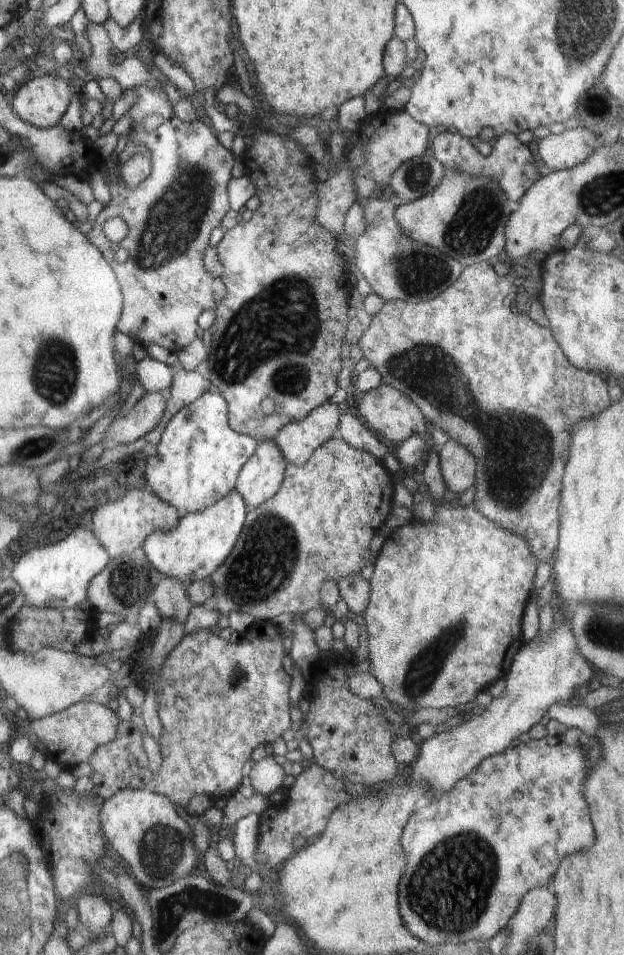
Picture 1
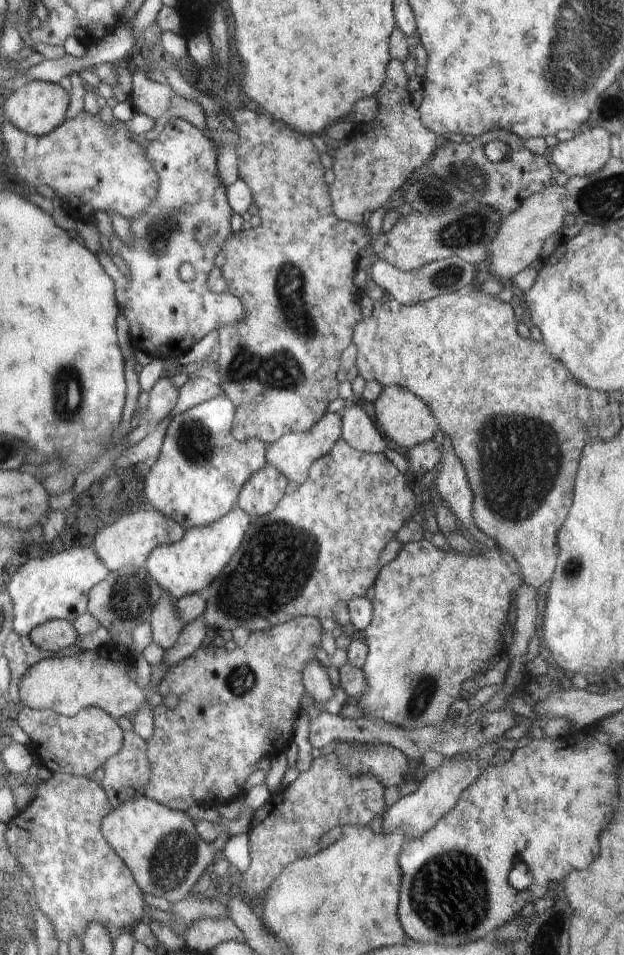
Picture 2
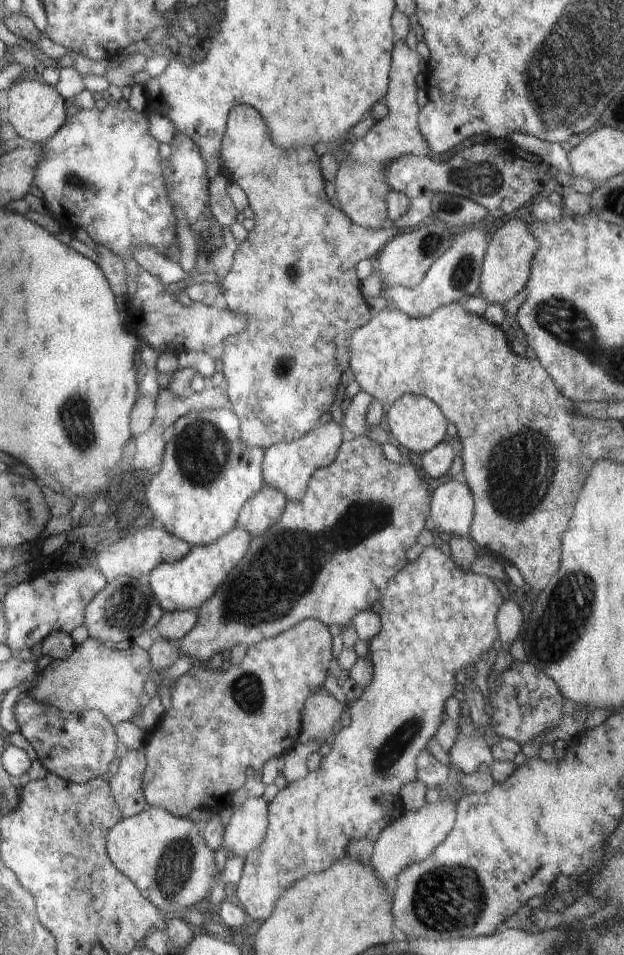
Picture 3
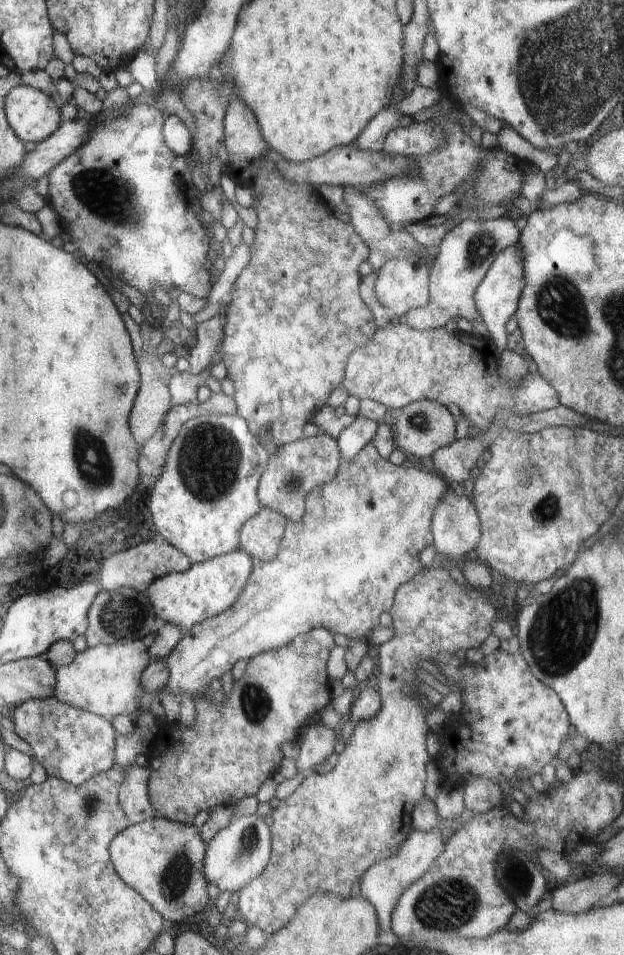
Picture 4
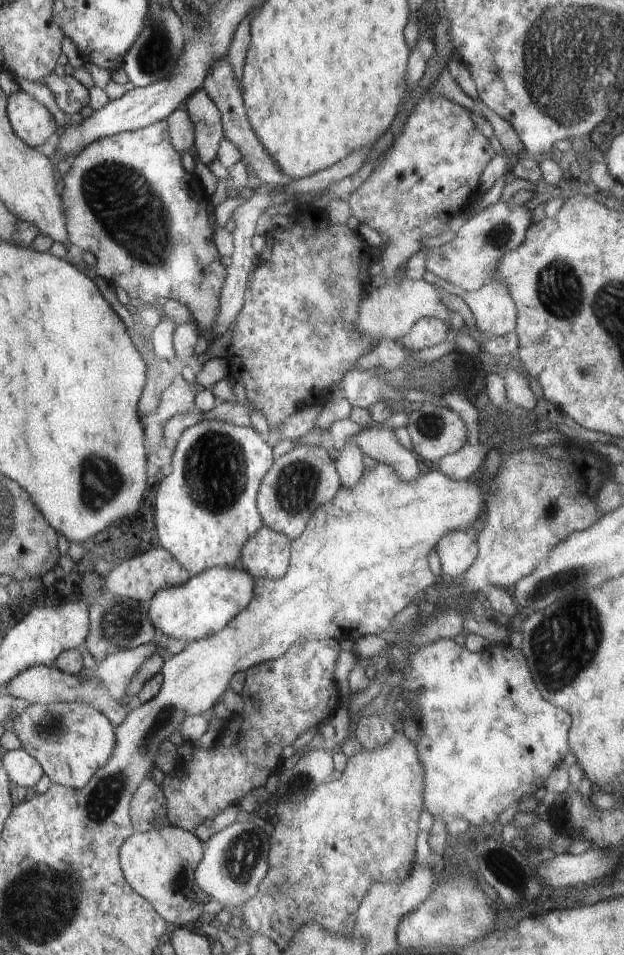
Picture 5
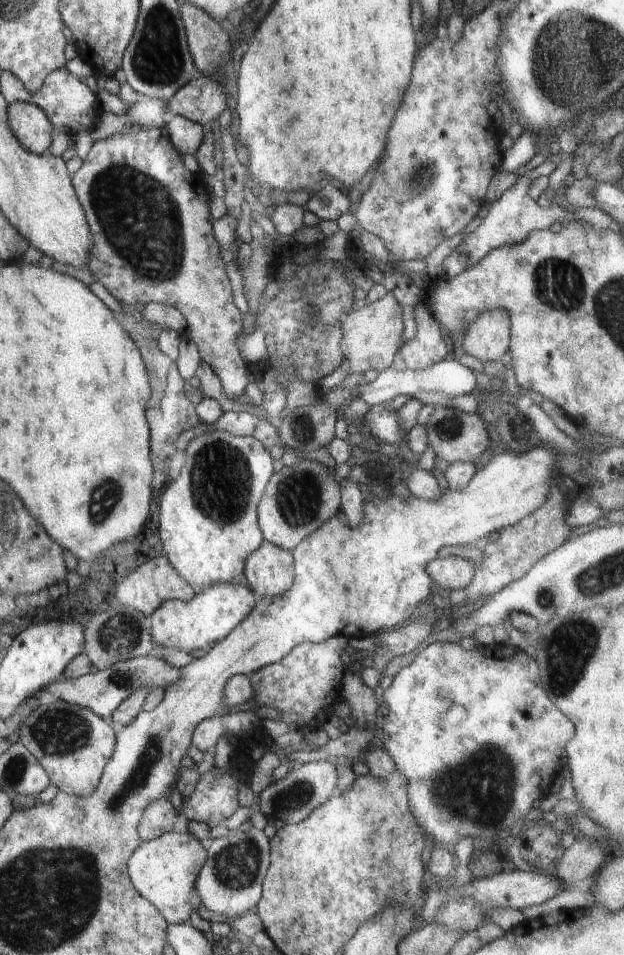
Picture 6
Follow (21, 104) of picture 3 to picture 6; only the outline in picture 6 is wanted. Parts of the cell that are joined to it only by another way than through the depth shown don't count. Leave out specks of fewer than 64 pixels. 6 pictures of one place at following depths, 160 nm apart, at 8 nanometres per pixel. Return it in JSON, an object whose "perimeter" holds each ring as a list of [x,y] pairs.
{"perimeter":[[[26,101],[12,103],[10,119],[15,137],[25,148],[37,155],[47,152],[55,128],[38,105]]]}

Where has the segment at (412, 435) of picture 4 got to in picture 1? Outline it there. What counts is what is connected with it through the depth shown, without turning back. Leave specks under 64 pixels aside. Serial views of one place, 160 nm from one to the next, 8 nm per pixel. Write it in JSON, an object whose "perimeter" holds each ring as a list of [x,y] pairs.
{"perimeter":[[[382,383],[377,389],[370,392],[359,394],[355,401],[358,405],[358,416],[363,416],[370,428],[378,434],[382,434],[391,444],[401,444],[407,438],[414,435],[427,435],[428,430],[424,415],[418,405],[412,402],[404,393],[397,388]]]}

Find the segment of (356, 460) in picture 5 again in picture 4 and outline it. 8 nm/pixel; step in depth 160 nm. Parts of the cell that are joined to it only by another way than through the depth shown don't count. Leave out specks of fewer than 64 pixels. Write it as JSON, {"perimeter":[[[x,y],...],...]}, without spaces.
{"perimeter":[[[356,416],[354,422],[347,426],[337,438],[341,458],[353,461],[362,448],[371,442],[376,431],[376,421]]]}

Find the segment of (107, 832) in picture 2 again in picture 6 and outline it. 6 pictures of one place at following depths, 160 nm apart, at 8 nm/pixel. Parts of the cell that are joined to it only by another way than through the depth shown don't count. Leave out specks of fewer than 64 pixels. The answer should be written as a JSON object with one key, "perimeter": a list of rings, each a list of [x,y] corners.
{"perimeter":[[[168,831],[158,840],[142,842],[140,850],[132,854],[128,870],[132,870],[132,882],[136,882],[136,890],[140,890],[148,902],[156,902],[156,906],[160,906],[160,914],[168,918],[168,924],[180,924],[189,922],[190,914],[197,906],[195,882],[206,859],[207,850],[192,833]]]}

